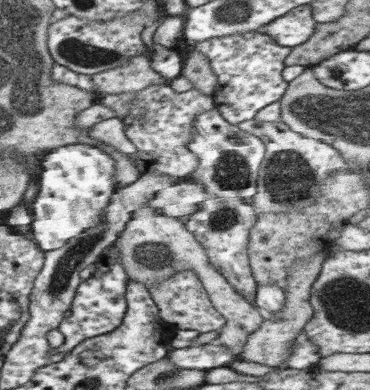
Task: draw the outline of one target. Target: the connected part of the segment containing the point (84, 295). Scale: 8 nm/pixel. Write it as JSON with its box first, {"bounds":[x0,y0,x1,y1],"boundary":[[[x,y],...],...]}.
{"bounds":[52,232,128,354],"boundary":[[[118,232],[118,238],[112,242],[112,246],[108,246],[100,254],[100,258],[94,264],[96,272],[88,280],[80,280],[80,288],[76,292],[72,312],[68,320],[64,320],[64,324],[60,324],[58,328],[58,332],[64,336],[64,344],[58,350],[52,350],[52,354],[72,352],[72,348],[78,348],[80,344],[84,344],[84,340],[110,334],[116,328],[120,328],[120,324],[124,322],[128,310],[128,302],[126,302],[128,272],[126,272],[126,262],[120,256],[120,236],[122,232]]]}

